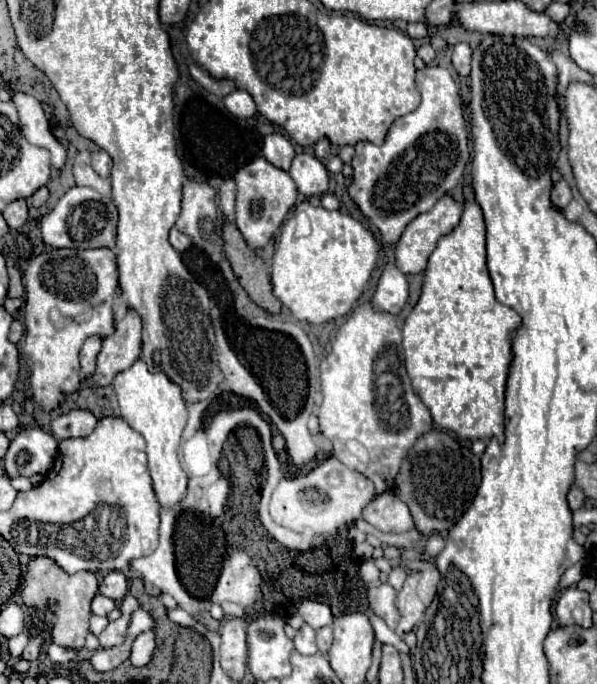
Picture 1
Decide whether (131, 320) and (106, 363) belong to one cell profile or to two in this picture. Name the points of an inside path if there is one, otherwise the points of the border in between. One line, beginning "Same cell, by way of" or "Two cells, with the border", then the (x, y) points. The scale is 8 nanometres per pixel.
Same cell, by way of (125, 356)

